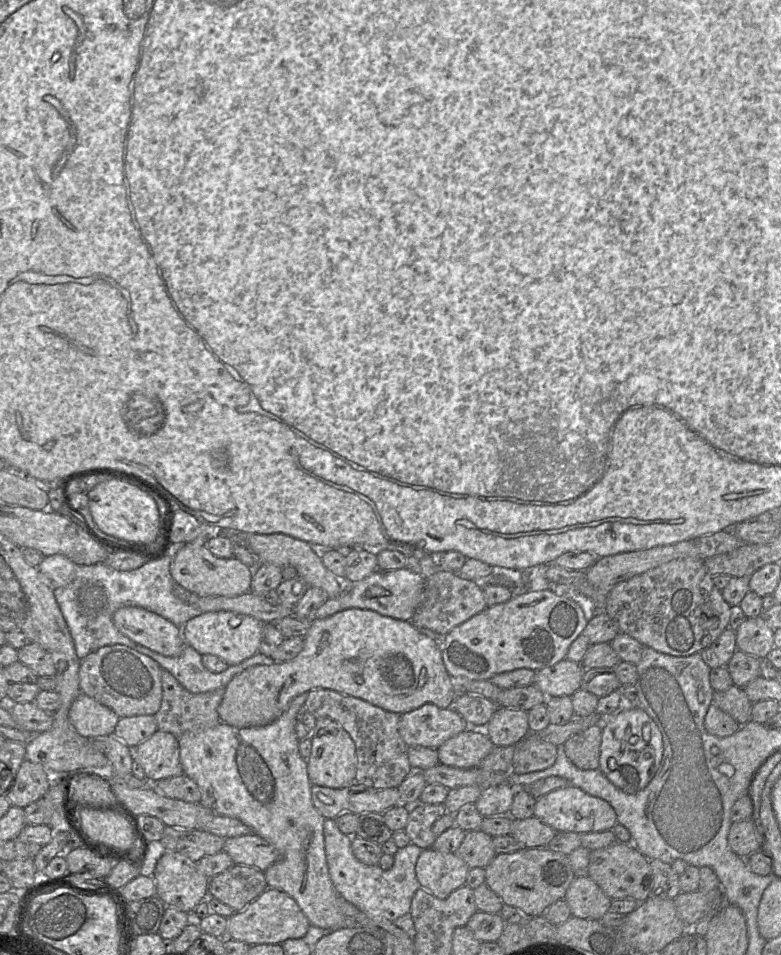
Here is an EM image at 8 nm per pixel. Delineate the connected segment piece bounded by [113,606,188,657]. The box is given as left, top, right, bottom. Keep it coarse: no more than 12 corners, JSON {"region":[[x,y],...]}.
{"region":[[141,607],[119,608],[125,636],[164,656],[188,645],[181,627]]}

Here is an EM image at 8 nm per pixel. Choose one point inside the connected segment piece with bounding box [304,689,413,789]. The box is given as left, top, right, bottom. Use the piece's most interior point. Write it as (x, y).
(382, 760)

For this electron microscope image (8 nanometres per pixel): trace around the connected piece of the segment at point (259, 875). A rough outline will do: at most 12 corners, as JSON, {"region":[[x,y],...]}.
{"region":[[235,864],[208,895],[240,912],[267,888],[264,871]]}

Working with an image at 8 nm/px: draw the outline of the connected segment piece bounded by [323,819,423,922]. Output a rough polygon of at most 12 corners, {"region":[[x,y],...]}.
{"region":[[325,819],[329,876],[373,919],[410,913],[423,851],[399,848],[391,869],[355,858],[352,836]]}

